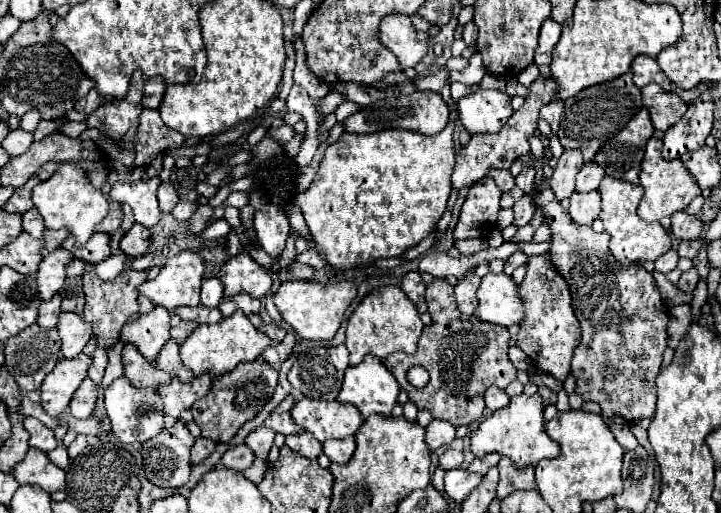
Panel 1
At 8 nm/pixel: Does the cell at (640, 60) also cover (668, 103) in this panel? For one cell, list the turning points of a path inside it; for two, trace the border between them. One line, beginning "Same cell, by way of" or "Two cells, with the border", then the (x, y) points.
Two cells, with the border (641, 90), (649, 83), (655, 82), (661, 86), (663, 91), (670, 92)

